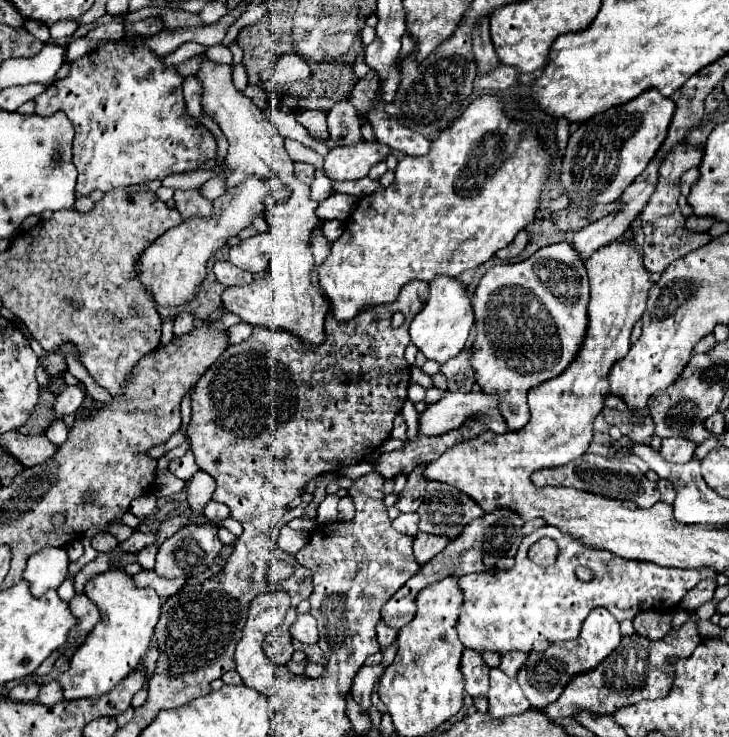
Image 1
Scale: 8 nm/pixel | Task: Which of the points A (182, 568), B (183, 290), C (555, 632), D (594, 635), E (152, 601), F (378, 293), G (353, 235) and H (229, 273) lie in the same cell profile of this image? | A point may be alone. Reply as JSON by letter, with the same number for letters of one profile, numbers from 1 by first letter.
{"A":1,"B":2,"C":3,"D":4,"E":5,"F":6,"G":6,"H":7}

